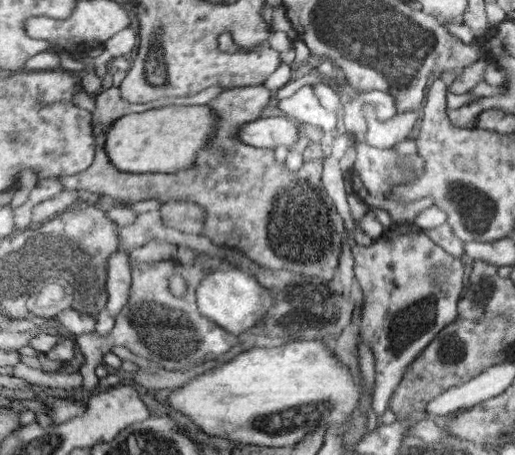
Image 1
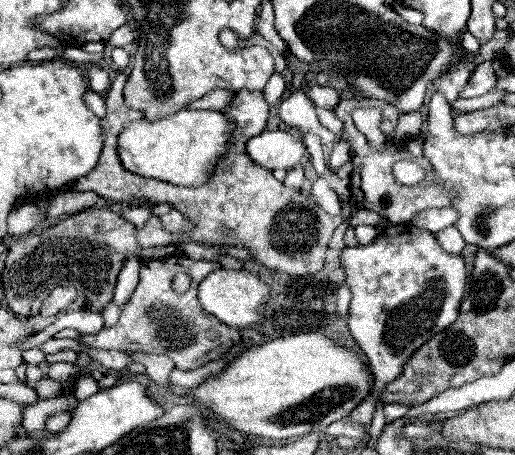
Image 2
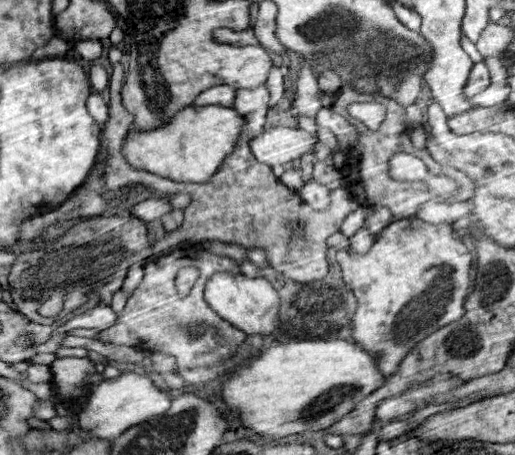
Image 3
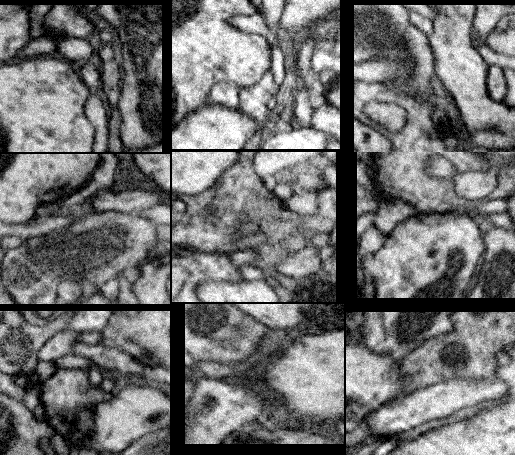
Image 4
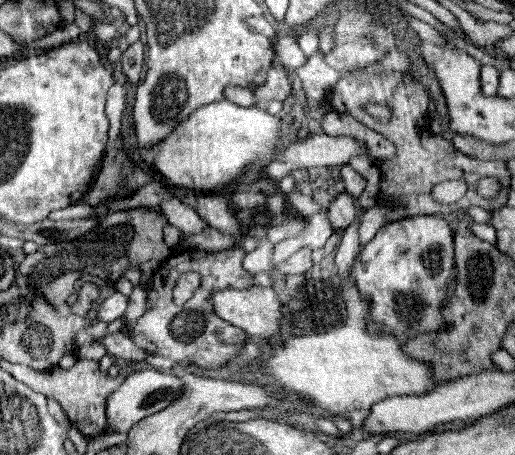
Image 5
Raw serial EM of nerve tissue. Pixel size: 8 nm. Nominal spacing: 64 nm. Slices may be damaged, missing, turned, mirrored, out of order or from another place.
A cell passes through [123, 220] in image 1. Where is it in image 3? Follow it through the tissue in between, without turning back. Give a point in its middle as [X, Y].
[154, 207]

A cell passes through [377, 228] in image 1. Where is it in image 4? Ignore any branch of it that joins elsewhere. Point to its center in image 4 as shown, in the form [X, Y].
[372, 241]

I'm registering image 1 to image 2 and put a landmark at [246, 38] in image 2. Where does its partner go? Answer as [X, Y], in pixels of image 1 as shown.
[253, 33]

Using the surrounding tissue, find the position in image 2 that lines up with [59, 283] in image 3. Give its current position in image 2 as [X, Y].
[55, 275]

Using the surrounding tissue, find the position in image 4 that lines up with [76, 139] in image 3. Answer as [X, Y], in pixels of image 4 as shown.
[74, 136]

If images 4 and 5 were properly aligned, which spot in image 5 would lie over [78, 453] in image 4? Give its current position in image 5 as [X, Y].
[89, 443]

